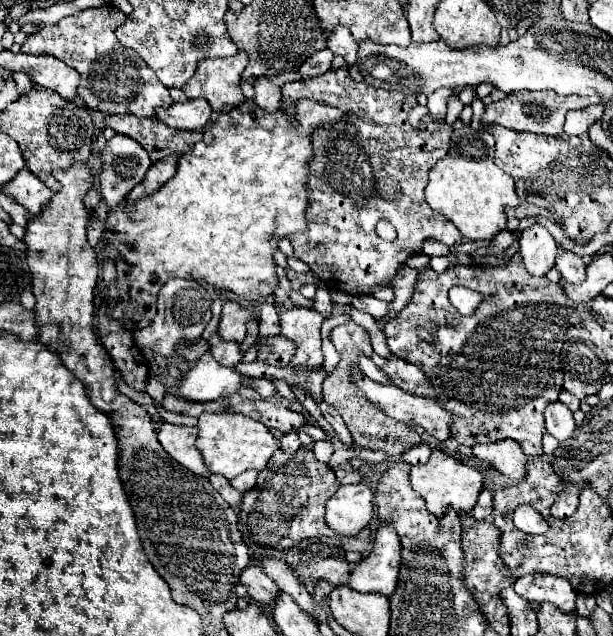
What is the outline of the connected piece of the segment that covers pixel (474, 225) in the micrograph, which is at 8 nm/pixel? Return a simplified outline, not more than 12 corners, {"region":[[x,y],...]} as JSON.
{"region":[[456,127],[428,205],[470,241],[506,229],[520,203],[494,137]]}

